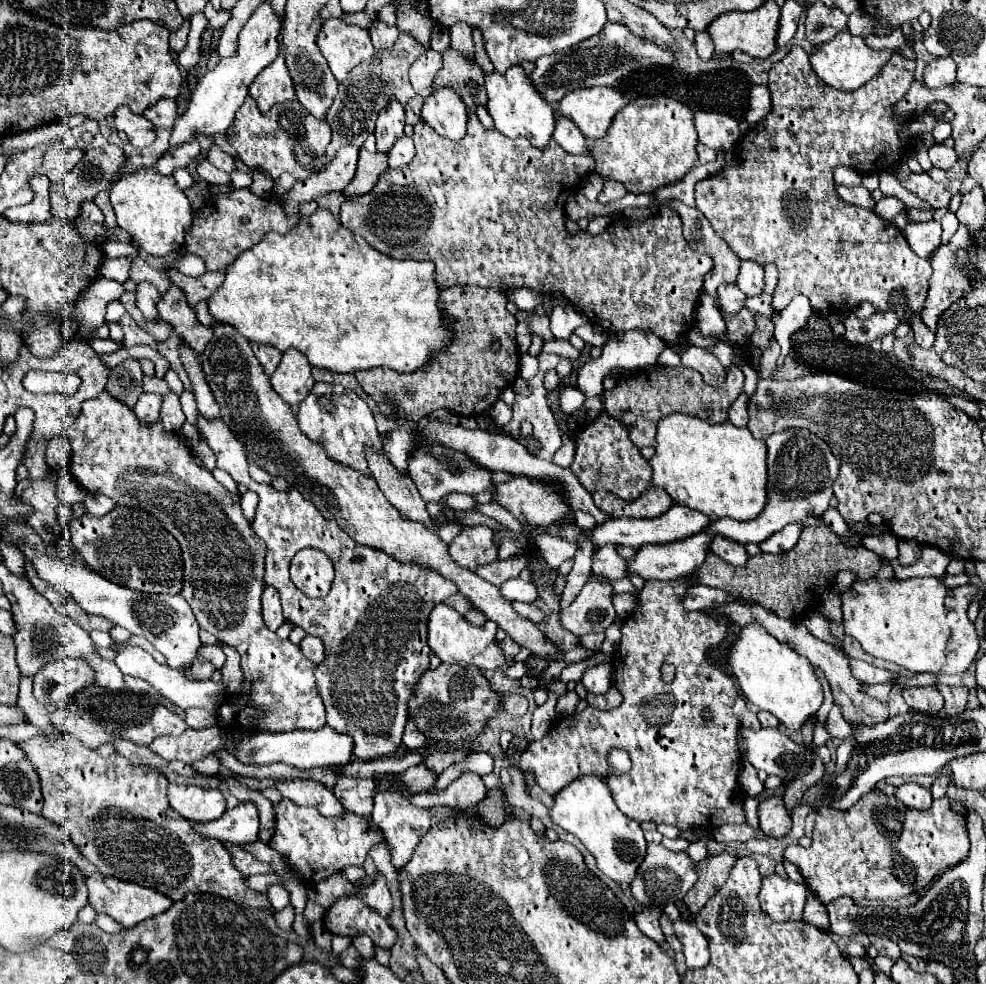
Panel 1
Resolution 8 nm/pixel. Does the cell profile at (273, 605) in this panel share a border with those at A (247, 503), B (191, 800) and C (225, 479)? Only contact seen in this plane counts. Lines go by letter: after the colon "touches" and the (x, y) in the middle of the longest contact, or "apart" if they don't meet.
A: apart
B: apart
C: apart

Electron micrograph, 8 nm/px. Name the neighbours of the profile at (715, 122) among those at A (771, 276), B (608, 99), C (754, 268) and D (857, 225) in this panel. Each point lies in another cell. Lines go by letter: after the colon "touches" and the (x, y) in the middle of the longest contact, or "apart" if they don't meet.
A: apart
B: apart
C: apart
D: touches (738, 142)

